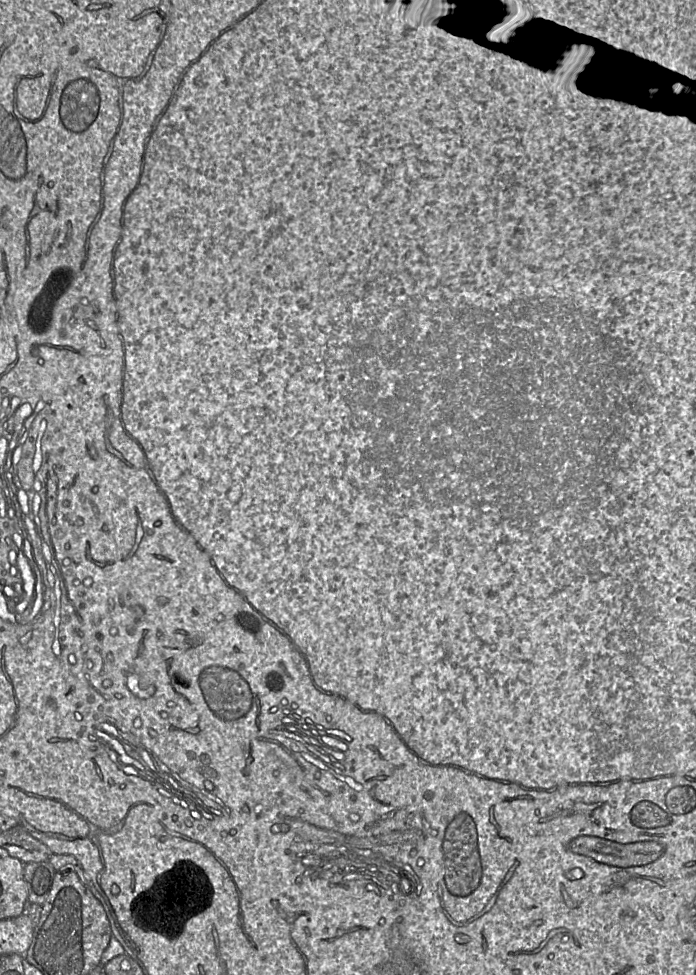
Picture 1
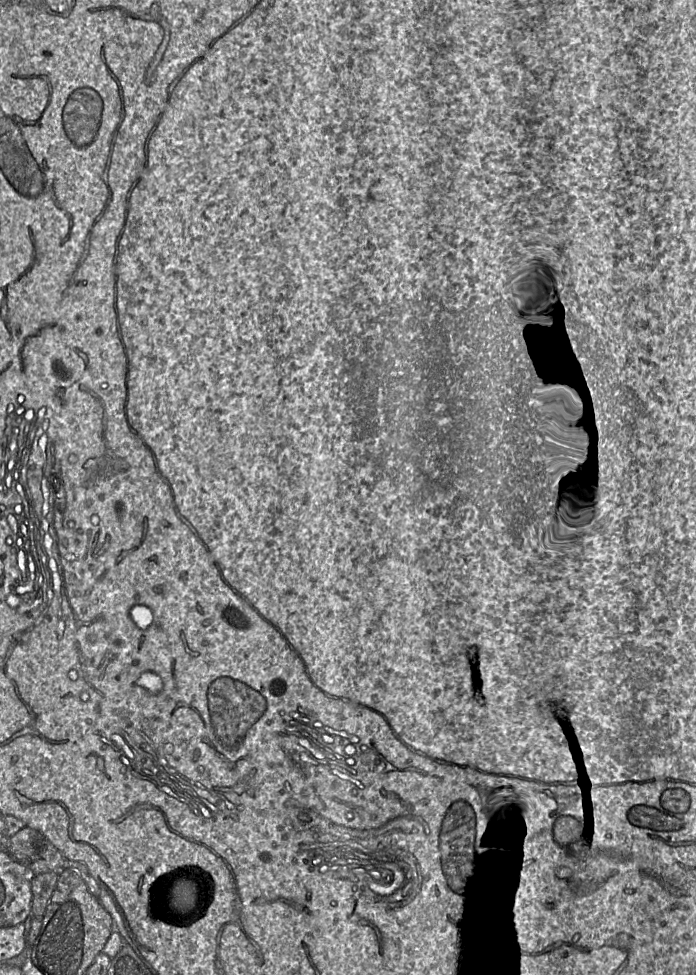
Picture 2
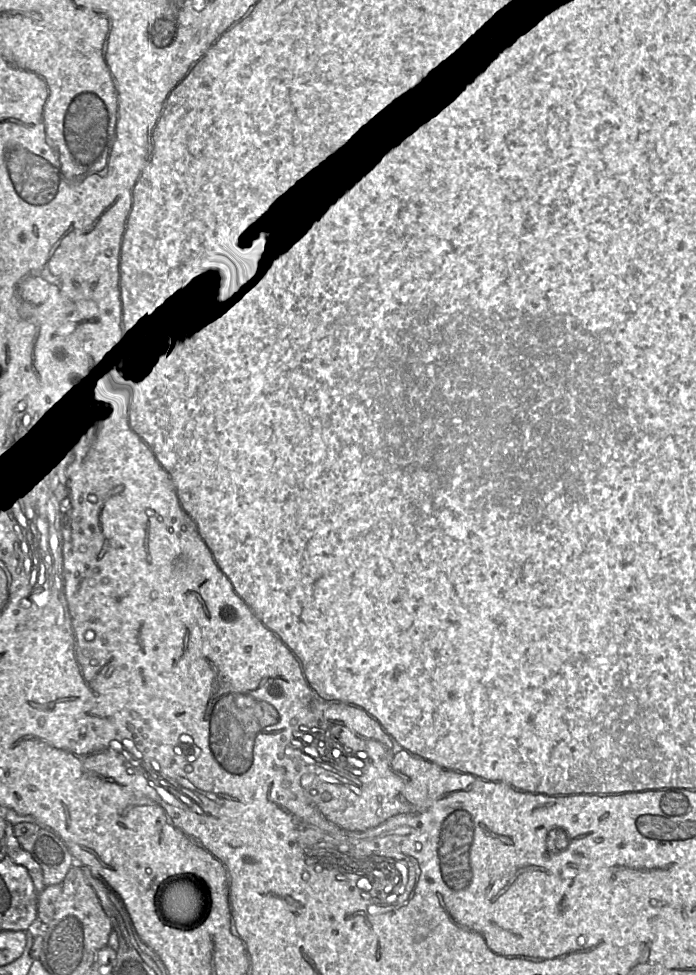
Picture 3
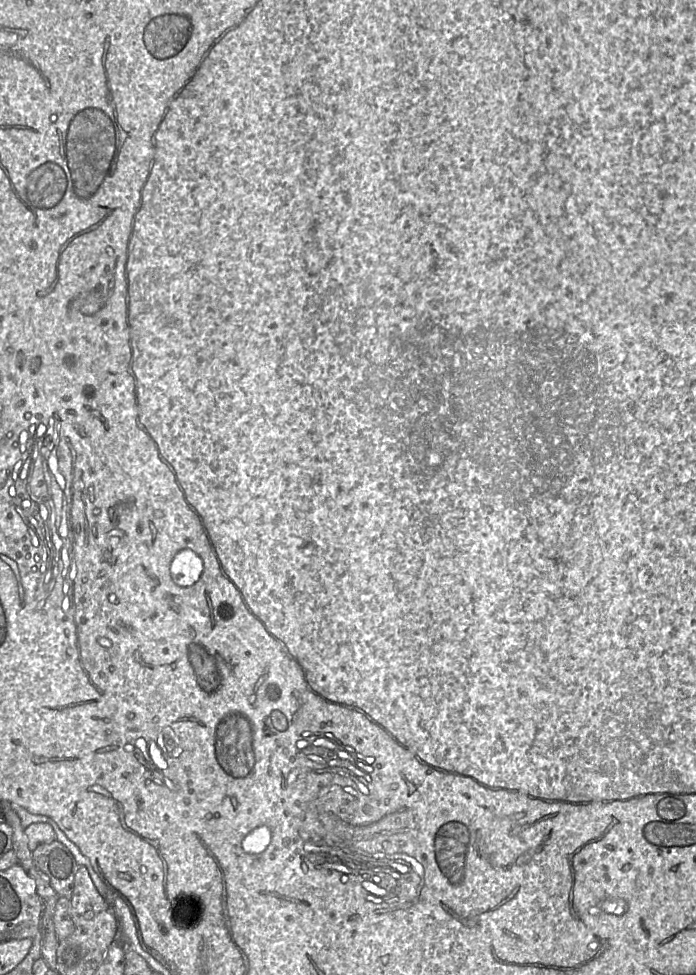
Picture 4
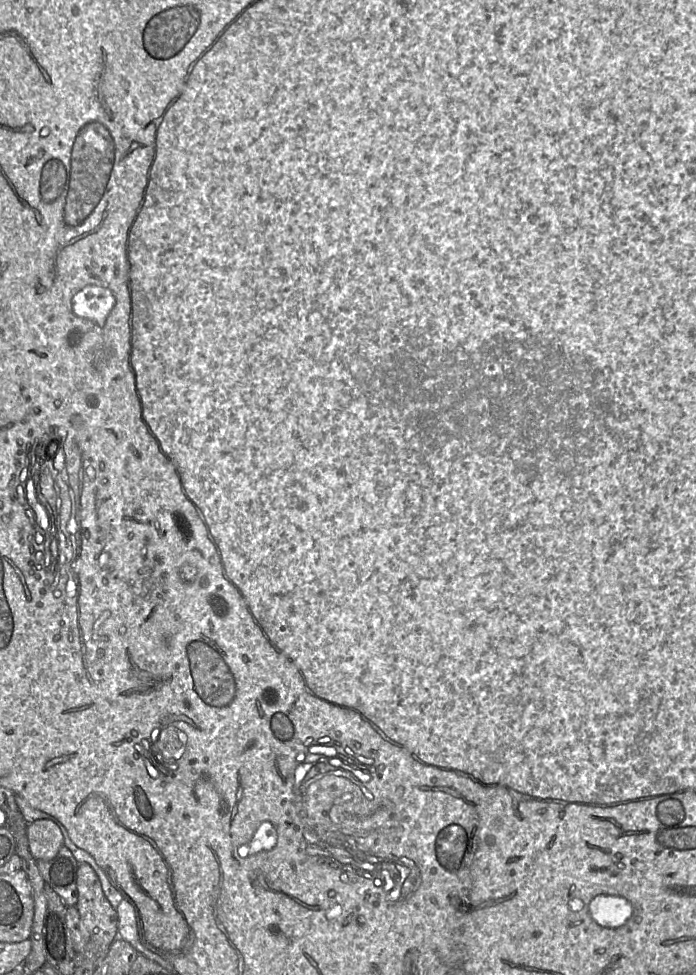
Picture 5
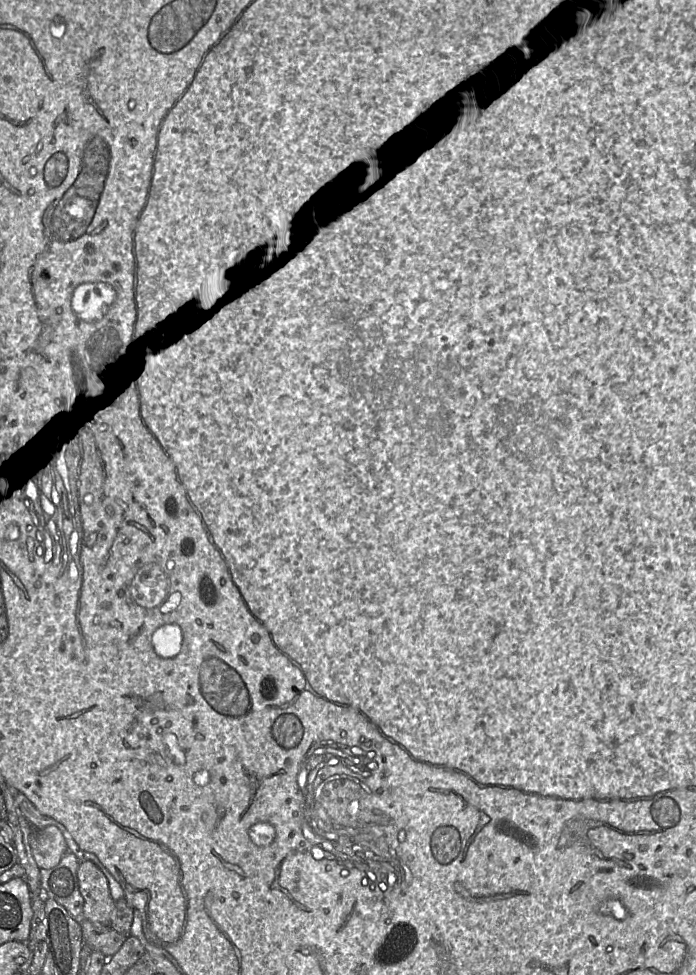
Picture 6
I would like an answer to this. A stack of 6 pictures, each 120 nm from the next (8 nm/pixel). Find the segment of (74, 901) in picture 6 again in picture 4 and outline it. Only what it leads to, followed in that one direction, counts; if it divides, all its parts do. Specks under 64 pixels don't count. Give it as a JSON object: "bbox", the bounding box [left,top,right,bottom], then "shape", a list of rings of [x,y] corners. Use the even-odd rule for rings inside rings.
{"bbox":[32,841,78,898],"shape":[[[59,841],[40,844],[32,851],[37,869],[45,873],[59,897],[71,898],[78,867],[71,852]]]}

